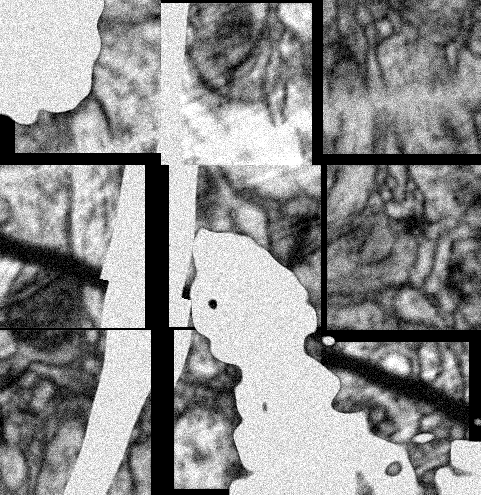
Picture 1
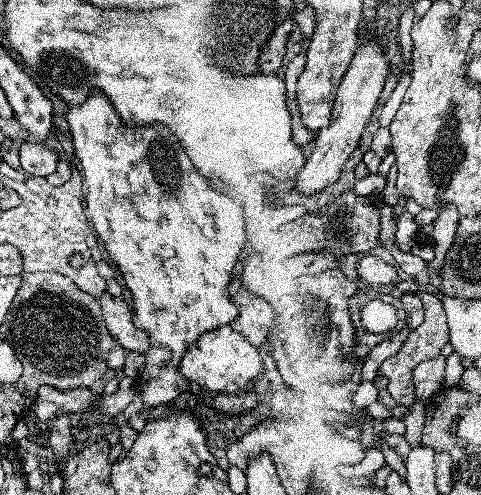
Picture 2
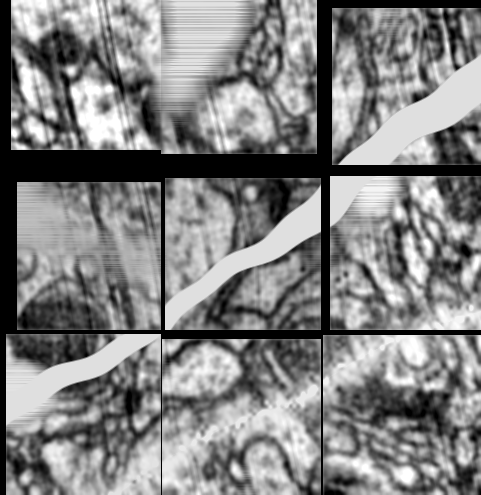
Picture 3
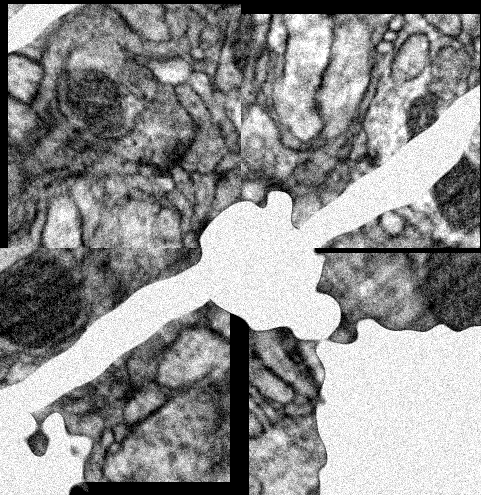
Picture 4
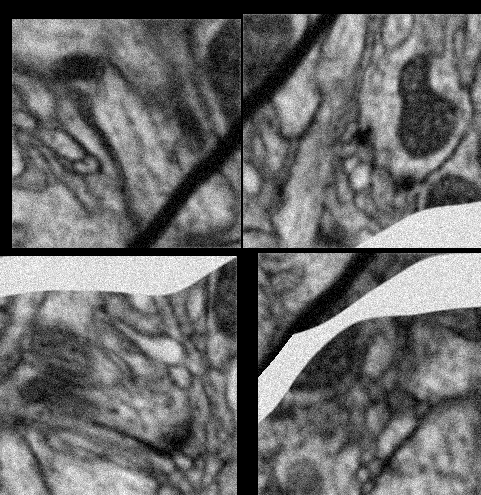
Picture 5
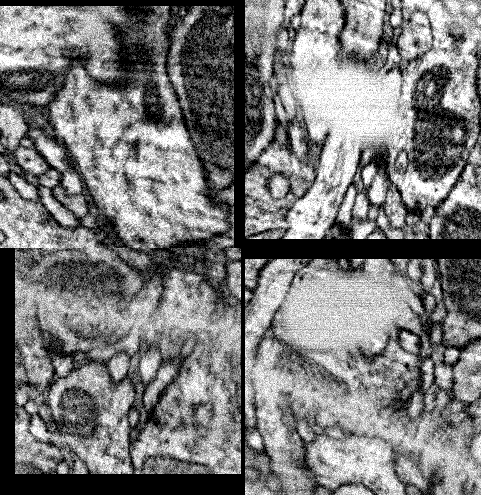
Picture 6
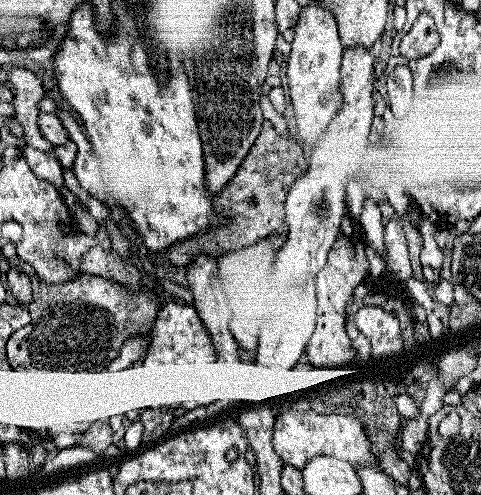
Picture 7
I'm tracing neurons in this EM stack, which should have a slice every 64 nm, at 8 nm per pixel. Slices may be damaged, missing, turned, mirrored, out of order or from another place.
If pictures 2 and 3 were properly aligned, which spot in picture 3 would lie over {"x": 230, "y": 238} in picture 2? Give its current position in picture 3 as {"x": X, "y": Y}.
{"x": 222, "y": 240}

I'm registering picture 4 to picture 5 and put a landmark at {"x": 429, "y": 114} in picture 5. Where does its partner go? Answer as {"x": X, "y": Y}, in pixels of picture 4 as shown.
{"x": 467, "y": 186}

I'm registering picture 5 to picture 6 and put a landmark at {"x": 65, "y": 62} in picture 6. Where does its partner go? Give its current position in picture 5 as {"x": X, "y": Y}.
{"x": 92, "y": 51}

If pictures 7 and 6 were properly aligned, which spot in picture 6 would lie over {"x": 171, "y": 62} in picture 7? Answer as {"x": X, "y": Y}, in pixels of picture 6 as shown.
{"x": 162, "y": 74}

